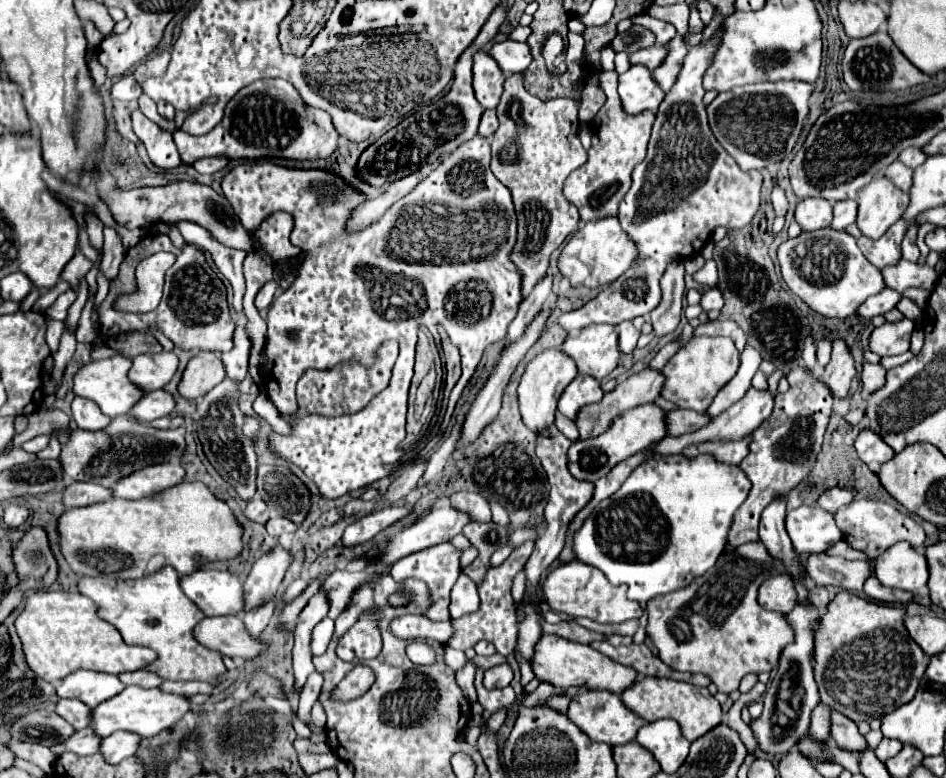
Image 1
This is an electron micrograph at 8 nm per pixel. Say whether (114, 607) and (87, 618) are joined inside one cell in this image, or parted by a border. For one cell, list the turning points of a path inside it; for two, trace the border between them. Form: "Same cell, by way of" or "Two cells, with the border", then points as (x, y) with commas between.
Two cells, with the border (76, 591), (96, 602), (98, 615), (109, 622), (109, 624), (115, 626), (126, 643), (151, 648)

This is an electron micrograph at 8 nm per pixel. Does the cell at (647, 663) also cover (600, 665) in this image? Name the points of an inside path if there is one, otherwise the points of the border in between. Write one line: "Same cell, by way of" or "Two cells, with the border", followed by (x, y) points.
Two cells, with the border (591, 645), (591, 648), (598, 650), (601, 654), (611, 658), (611, 660), (616, 660), (625, 666), (632, 666), (640, 674), (640, 677)

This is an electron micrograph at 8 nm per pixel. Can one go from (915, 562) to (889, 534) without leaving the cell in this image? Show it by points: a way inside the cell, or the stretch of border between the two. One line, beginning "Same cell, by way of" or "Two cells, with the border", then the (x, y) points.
Two cells, with the border (872, 563), (878, 558), (878, 555), (884, 554), (885, 550), (888, 550), (893, 544), (897, 544), (897, 542), (907, 541), (916, 549), (923, 550)

